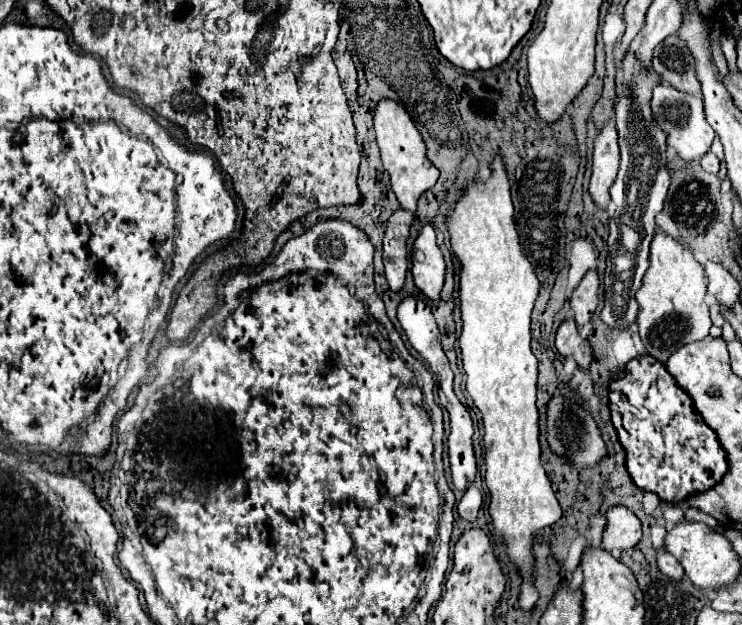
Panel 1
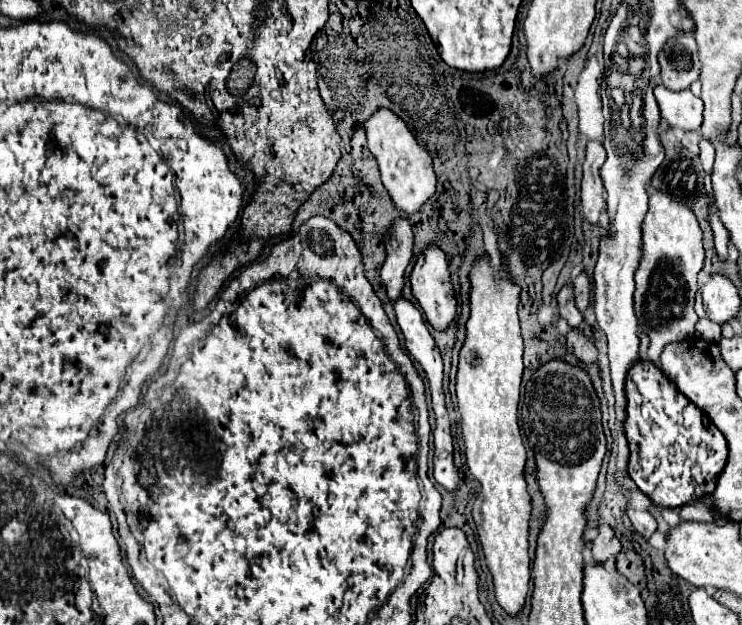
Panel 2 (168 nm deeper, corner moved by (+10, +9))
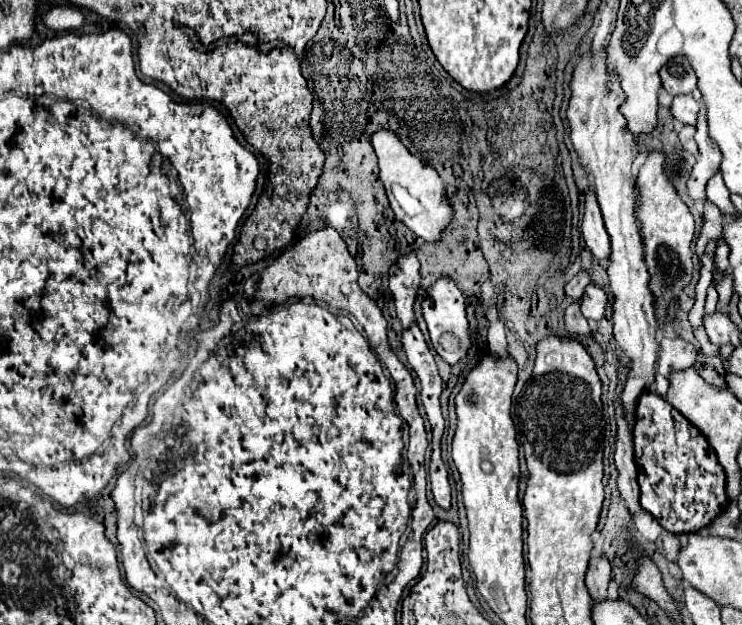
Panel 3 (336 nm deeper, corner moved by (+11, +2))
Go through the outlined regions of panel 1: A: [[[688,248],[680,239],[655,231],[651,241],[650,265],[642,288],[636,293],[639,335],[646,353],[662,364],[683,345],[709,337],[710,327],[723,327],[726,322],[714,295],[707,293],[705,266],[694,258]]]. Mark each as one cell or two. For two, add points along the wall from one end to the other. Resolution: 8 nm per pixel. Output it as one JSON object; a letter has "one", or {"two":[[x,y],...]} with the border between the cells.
{"A":{"two":[[707,293],[704,300],[708,306],[709,320],[713,325]]}}

